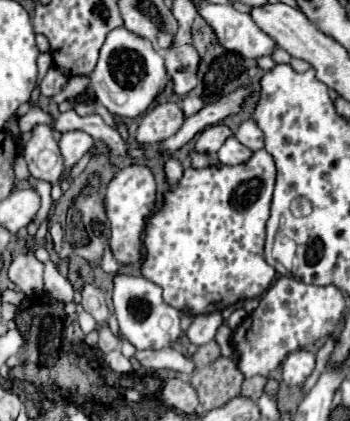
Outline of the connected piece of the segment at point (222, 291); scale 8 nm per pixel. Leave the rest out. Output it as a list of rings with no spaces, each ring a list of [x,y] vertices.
[[[260,149],[244,165],[224,165],[222,169],[186,167],[180,183],[164,193],[164,205],[146,225],[146,257],[142,263],[142,277],[162,287],[164,301],[190,315],[224,311],[246,297],[260,297],[276,277],[274,267],[264,261],[266,221],[270,217],[270,201],[276,181],[276,165],[266,149]]]

